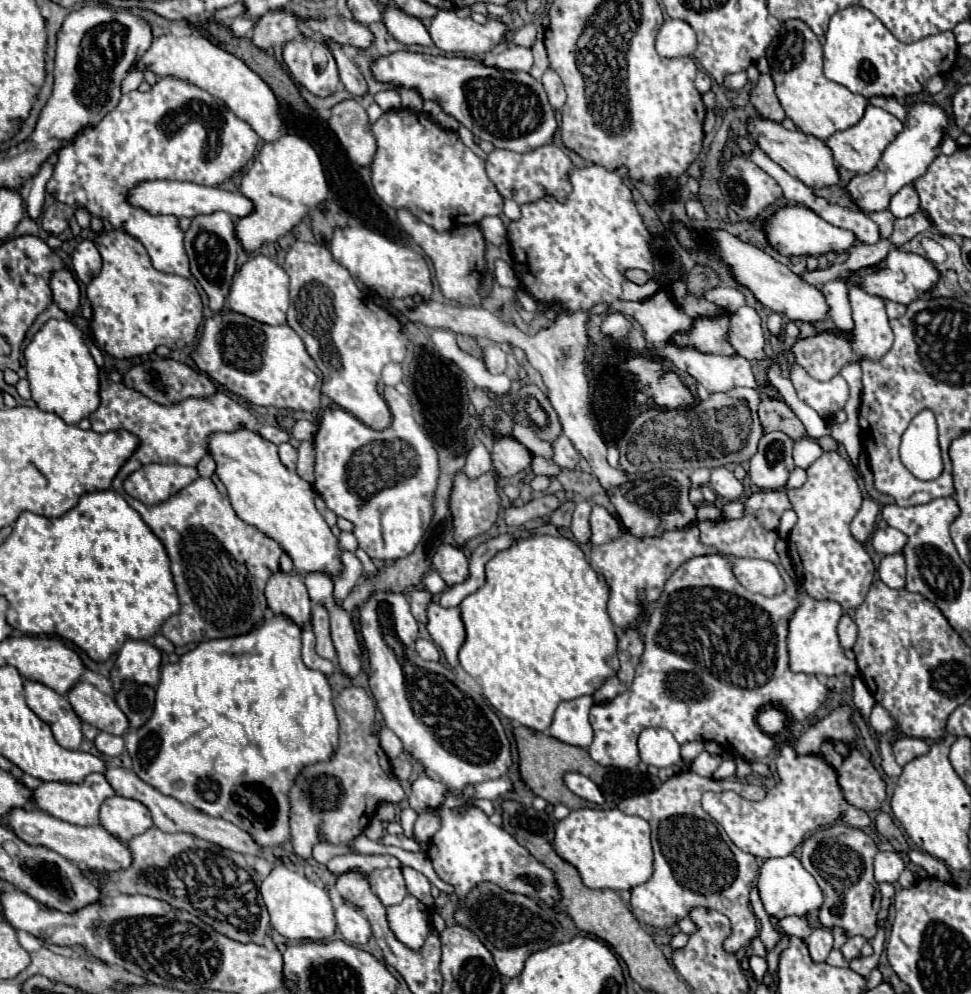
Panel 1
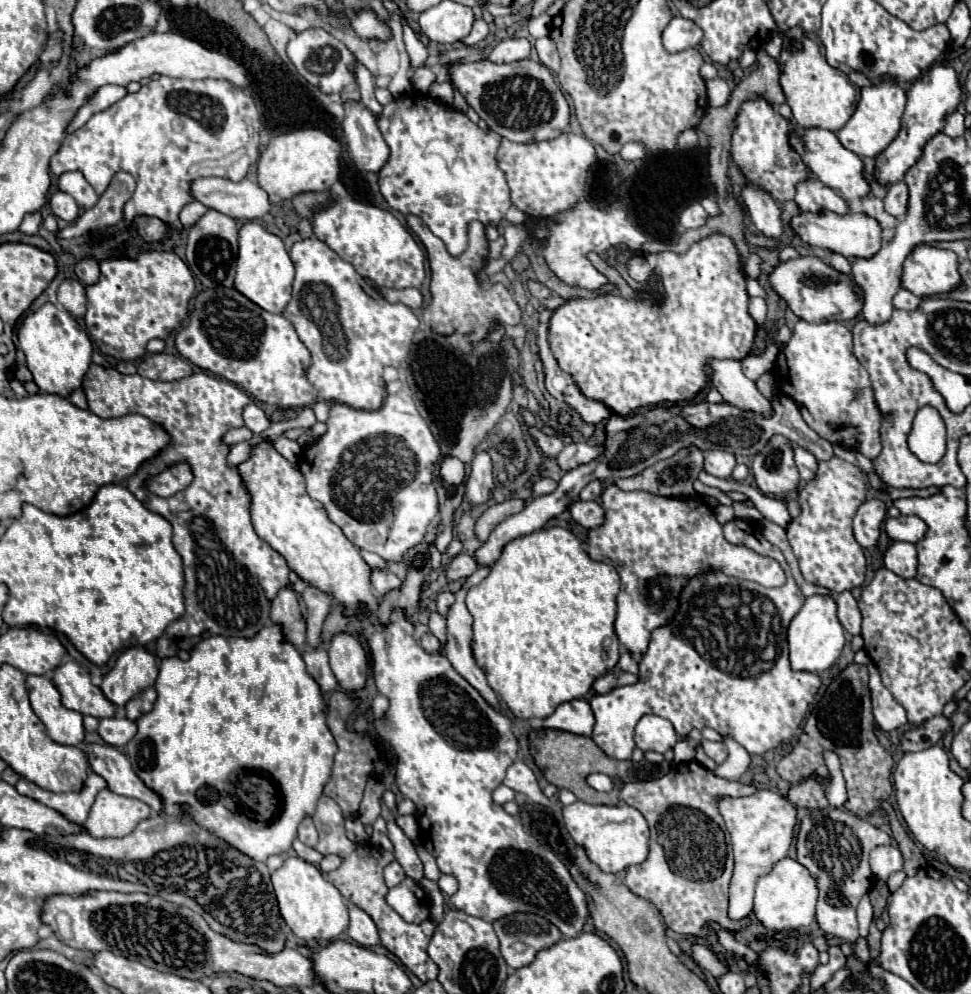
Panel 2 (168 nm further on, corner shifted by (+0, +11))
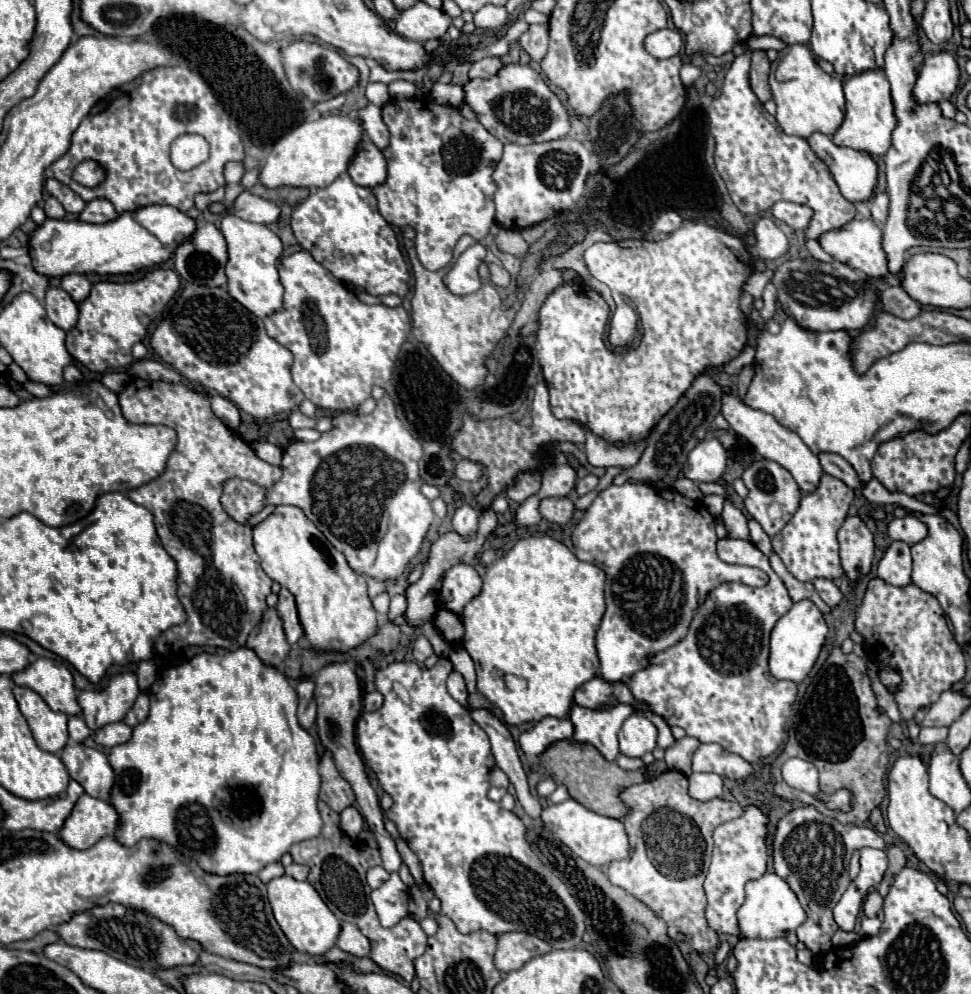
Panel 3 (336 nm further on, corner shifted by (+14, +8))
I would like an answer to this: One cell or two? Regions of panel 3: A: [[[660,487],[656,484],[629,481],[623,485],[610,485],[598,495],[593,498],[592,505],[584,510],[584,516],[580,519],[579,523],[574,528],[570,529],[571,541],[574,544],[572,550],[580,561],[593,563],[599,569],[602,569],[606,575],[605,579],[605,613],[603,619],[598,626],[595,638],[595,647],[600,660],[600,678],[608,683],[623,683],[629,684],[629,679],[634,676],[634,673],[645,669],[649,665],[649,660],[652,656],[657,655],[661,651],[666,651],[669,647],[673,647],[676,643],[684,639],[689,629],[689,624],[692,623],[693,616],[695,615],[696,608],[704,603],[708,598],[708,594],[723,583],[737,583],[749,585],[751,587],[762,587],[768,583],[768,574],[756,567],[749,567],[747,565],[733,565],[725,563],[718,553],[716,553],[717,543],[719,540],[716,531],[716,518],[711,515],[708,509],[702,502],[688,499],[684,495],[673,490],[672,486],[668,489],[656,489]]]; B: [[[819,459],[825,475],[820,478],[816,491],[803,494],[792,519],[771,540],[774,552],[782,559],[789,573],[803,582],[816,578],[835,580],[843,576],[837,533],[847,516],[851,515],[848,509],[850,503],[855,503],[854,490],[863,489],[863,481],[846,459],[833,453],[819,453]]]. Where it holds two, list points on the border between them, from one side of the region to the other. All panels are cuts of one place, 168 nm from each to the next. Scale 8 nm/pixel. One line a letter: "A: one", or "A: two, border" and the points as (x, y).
A: one
B: two, border (825, 474), (831, 474), (839, 478), (853, 490)

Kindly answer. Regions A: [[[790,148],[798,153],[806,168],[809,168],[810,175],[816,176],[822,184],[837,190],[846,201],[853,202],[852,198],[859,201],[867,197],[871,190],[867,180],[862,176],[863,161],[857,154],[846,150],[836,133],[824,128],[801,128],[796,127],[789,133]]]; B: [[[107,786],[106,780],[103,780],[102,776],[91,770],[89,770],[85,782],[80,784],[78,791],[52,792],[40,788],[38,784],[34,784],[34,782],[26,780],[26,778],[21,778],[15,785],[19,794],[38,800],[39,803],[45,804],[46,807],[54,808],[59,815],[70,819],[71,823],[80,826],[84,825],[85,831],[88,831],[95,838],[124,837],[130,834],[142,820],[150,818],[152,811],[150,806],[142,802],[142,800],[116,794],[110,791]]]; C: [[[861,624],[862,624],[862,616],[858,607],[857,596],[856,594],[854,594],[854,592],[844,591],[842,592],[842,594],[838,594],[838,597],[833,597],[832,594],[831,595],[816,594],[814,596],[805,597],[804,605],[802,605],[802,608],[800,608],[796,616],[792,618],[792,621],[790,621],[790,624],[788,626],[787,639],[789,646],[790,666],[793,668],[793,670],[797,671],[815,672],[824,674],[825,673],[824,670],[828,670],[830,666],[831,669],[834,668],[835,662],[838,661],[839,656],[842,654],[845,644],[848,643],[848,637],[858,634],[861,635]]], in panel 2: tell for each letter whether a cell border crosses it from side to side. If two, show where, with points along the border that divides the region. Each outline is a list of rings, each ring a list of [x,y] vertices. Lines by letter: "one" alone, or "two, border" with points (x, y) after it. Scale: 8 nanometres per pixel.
A: one
B: two, border (106, 787), (93, 799), (84, 824)
C: two, border (835, 597), (836, 614), (839, 623), (848, 636)

